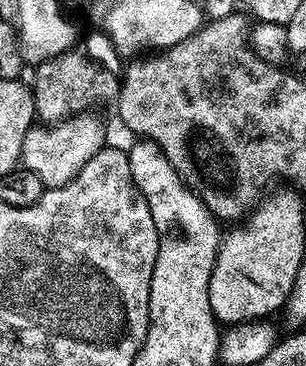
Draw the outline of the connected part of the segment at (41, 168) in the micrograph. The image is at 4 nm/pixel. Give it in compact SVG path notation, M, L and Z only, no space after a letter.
M85 112L55 124L33 124L22 140L21 165L38 175L45 189L64 187L76 178L94 155L105 145L105 123Z

